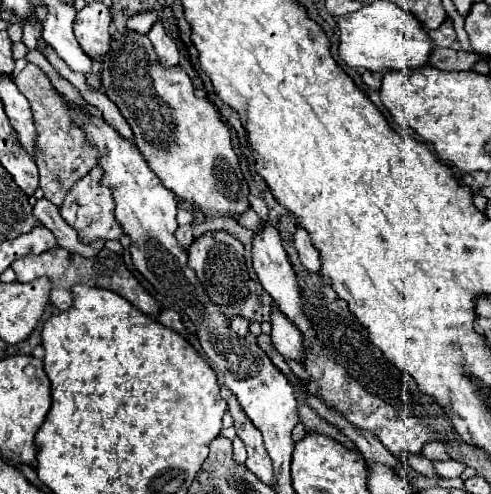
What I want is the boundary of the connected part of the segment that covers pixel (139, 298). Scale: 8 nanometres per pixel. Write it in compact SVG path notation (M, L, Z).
M54 246L38 256L24 256L24 258L18 258L14 264L12 264L12 270L16 272L16 280L18 282L30 282L38 276L48 276L50 282L52 282L52 290L50 290L50 302L60 308L60 310L66 310L68 304L70 304L70 288L74 284L92 284L92 286L106 286L108 290L112 292L118 292L122 298L126 298L132 306L136 306L138 310L142 310L144 314L148 316L158 316L160 312L160 306L158 302L140 286L140 282L128 272L128 268L124 266L124 260L120 254L114 254L110 252L108 248L102 248L98 254L96 254L96 260L94 258L84 258L84 256L78 256L78 254L72 254L60 246Z

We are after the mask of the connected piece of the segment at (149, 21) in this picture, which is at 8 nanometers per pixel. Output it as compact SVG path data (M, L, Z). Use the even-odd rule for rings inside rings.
M138 12L134 18L132 18L132 16L128 18L126 28L148 34L148 30L152 28L152 24L154 24L156 20L158 20L158 12Z

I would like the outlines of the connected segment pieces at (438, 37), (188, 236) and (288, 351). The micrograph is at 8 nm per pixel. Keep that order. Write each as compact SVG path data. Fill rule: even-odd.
M446 18L444 24L442 24L440 28L436 28L436 30L428 30L428 36L434 40L436 46L450 48L452 42L456 40L456 32L454 32L454 28L452 28L452 20Z
M190 224L178 226L178 230L174 232L174 236L176 236L176 240L178 240L184 248L188 248L188 246L194 242L194 234L192 234L192 226L190 226Z
M276 306L272 310L270 338L272 338L274 348L286 360L296 360L300 364L306 360L306 346L304 346L304 338L300 334L300 330L280 310L276 310Z

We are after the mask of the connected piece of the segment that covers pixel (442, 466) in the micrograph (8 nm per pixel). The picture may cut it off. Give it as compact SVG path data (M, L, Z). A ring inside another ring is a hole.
M432 460L432 466L434 466L436 474L440 474L442 478L456 478L456 476L460 476L460 474L464 472L464 468L466 468L462 462L456 462L456 460L442 460L442 462Z

